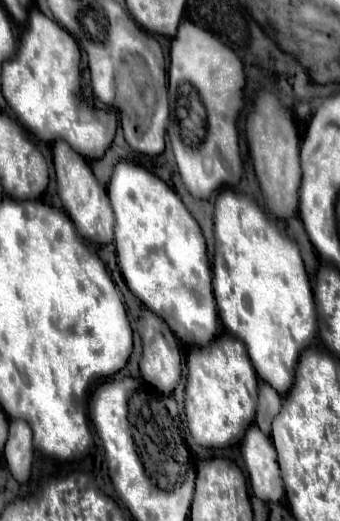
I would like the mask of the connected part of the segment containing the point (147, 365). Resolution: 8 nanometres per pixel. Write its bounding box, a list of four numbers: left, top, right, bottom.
[140,307,182,395]

